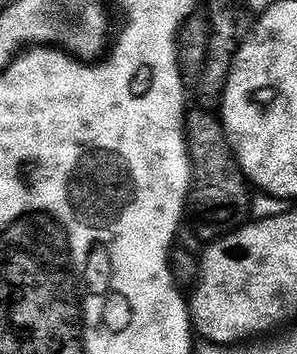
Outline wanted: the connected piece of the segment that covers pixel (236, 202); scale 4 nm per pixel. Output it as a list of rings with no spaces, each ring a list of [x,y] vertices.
[[[189,108],[184,118],[184,139],[188,142],[188,158],[192,160],[192,188],[186,209],[197,235],[204,243],[211,243],[249,220],[253,198],[248,197],[249,182],[236,164],[236,154],[228,144],[221,118],[207,108],[199,108]]]

